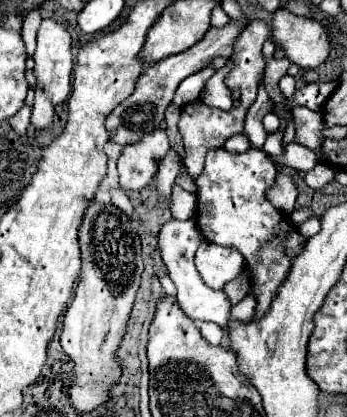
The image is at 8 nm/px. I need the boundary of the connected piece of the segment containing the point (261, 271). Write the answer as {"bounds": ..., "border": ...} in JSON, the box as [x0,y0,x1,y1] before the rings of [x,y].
{"bounds":[195,148,307,317],"border":[[[224,148],[211,150],[205,158],[205,169],[195,179],[197,185],[197,217],[195,223],[203,237],[211,243],[233,247],[245,257],[249,289],[255,295],[255,317],[263,317],[271,305],[271,297],[287,279],[291,261],[307,245],[307,237],[293,227],[283,211],[273,207],[267,191],[275,185],[275,163],[261,149],[230,153]]]}

